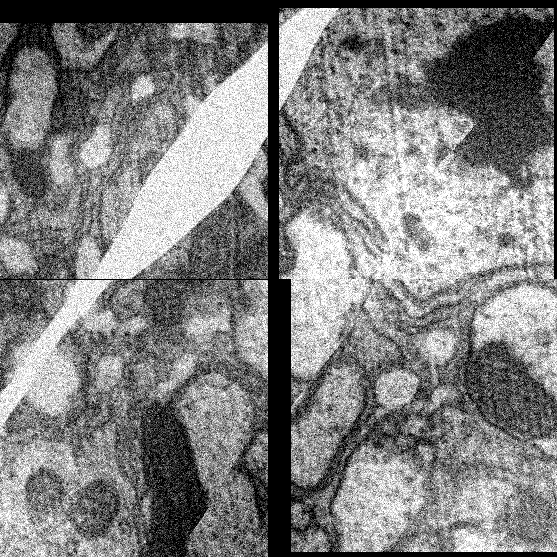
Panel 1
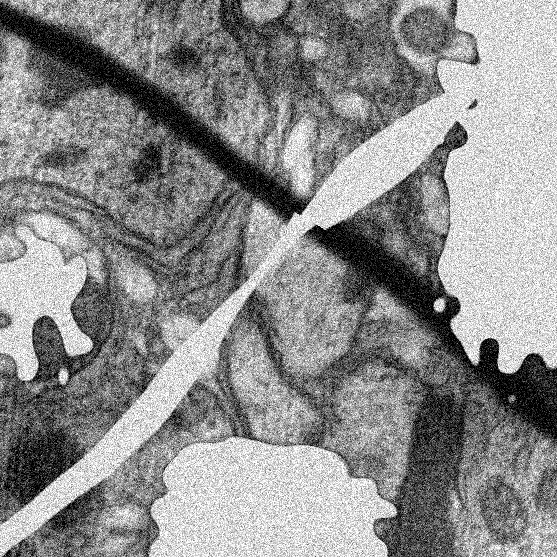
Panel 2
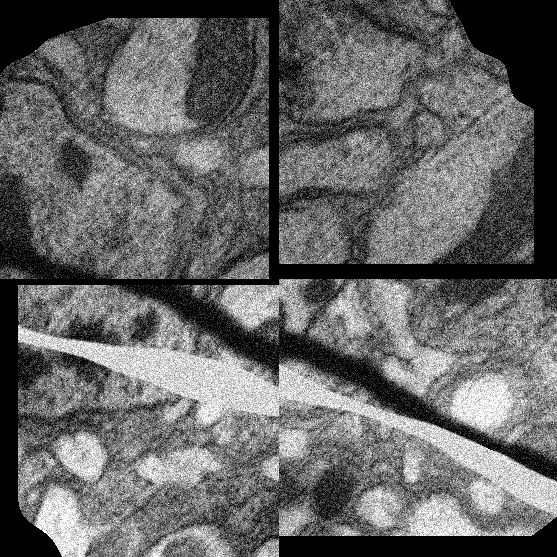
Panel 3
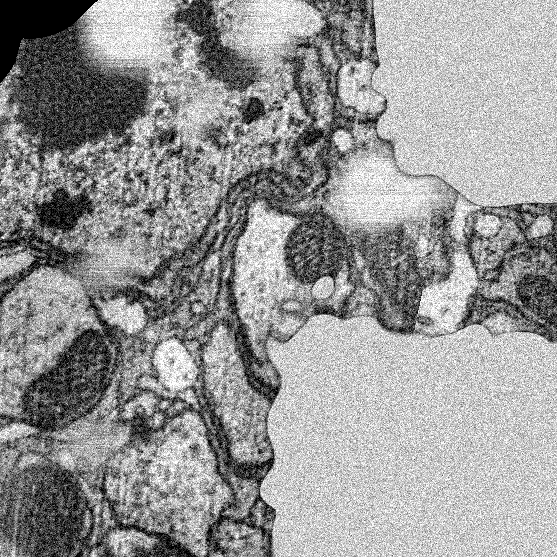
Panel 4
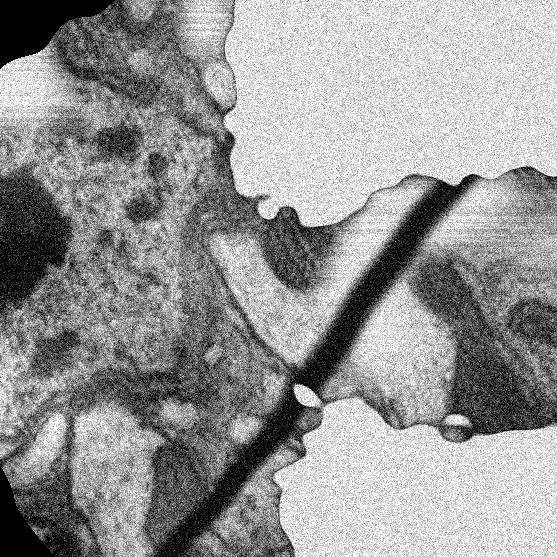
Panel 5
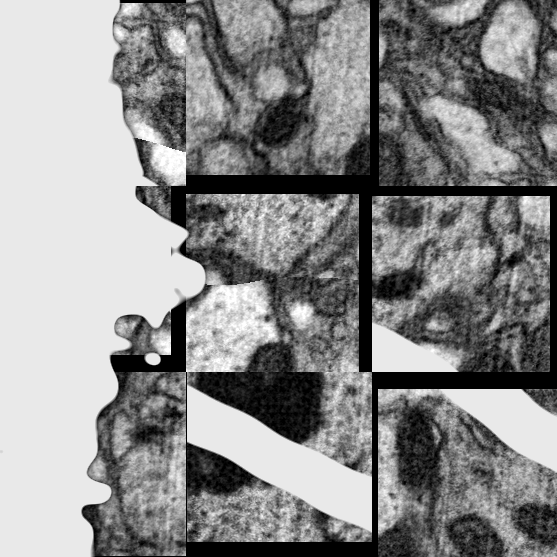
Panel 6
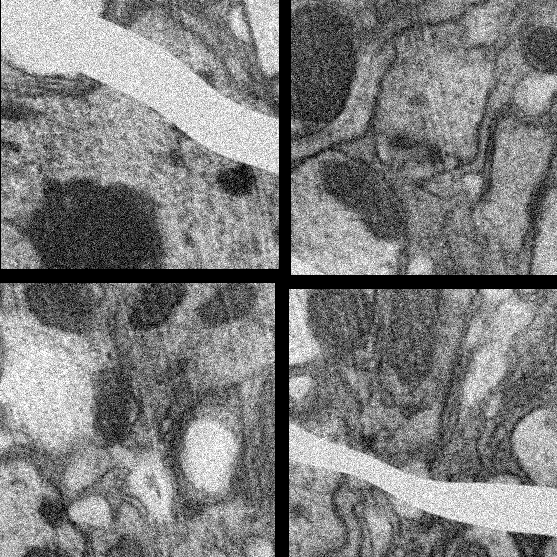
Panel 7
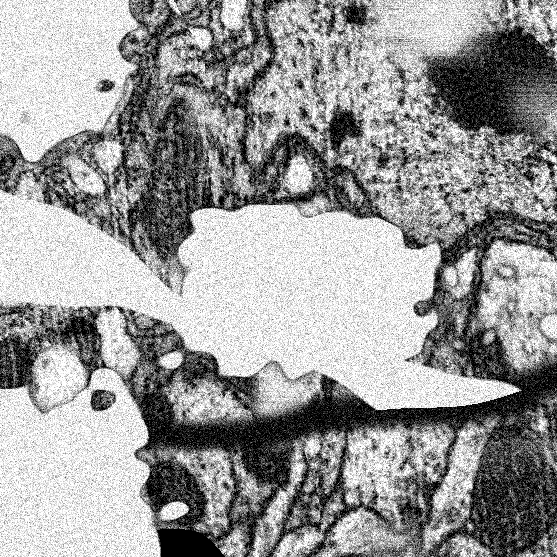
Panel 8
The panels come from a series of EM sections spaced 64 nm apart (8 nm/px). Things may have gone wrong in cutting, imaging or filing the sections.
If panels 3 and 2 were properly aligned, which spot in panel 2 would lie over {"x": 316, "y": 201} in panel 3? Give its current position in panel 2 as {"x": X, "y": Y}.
{"x": 283, "y": 357}

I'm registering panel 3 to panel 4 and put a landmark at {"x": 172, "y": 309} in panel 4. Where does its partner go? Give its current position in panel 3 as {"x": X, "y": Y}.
{"x": 213, "y": 202}

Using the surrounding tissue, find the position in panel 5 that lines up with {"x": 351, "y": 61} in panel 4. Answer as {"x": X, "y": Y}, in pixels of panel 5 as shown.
{"x": 209, "y": 69}

